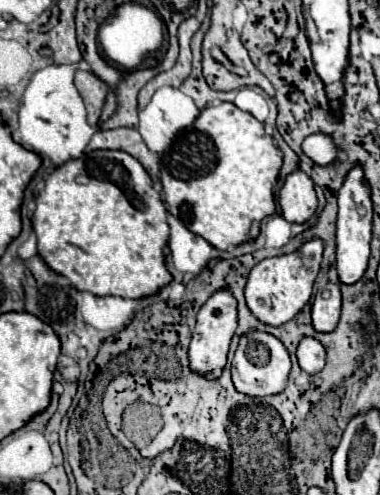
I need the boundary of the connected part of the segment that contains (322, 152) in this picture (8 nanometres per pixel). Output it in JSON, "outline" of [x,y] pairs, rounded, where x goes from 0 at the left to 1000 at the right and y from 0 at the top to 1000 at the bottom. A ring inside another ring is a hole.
{"outline":[[[818,271],[797,287],[797,307],[839,335],[866,335],[892,323],[897,299],[887,299],[882,283],[861,271]]]}

